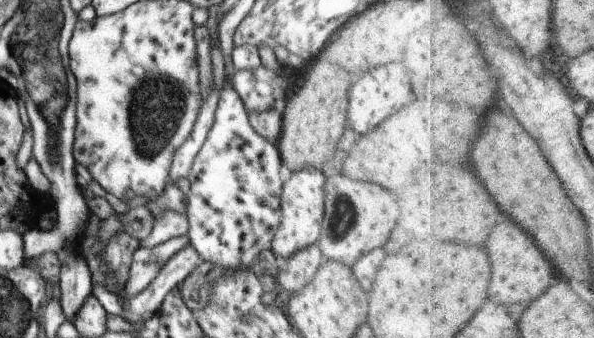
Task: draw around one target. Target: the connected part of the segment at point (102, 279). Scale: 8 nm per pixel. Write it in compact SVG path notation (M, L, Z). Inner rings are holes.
M93 212L89 213L89 225L87 225L87 231L85 235L79 239L79 251L81 255L85 257L87 265L89 265L89 271L91 271L91 279L93 279L94 285L103 285L105 289L109 289L111 292L117 292L117 289L121 289L129 279L129 267L131 267L131 258L133 253L140 248L140 241L131 237L129 234L117 233L113 239L109 239L107 243L103 243L99 239L99 227L101 227L102 219L97 217Z

